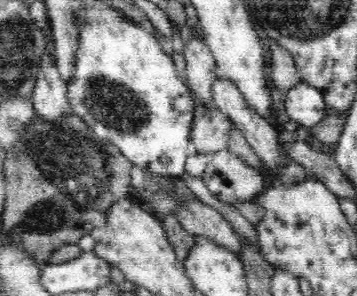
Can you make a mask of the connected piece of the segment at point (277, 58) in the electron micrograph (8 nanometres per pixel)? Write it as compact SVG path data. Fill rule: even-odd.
M277 43L271 45L271 75L269 77L271 77L269 87L277 87L279 91L291 90L302 82L294 57Z

